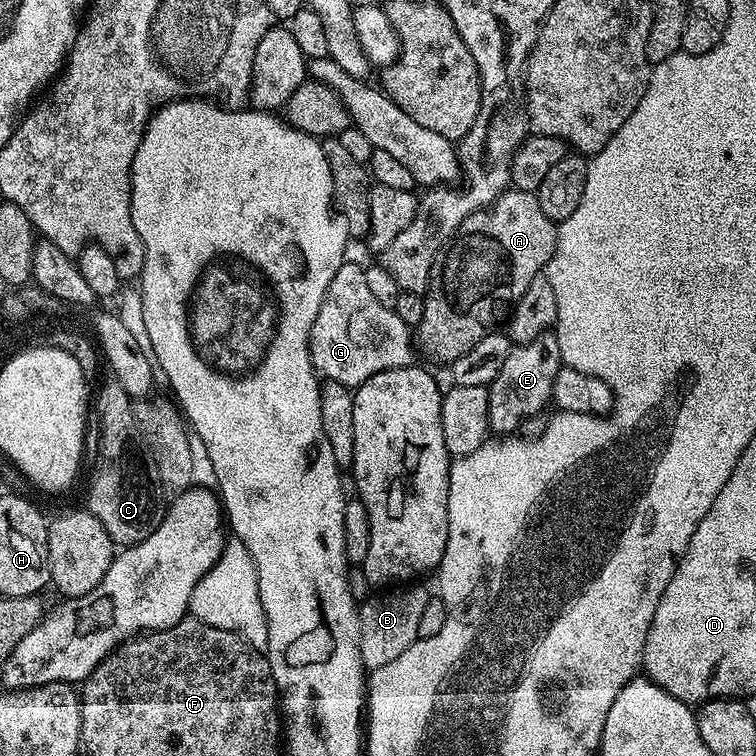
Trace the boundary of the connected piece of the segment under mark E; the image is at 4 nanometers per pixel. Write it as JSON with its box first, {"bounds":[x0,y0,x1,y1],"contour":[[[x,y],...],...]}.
{"bounds":[487,334,562,434],"contour":[[[542,334],[533,340],[517,343],[509,352],[506,362],[502,362],[502,370],[493,378],[492,383],[487,385],[488,389],[488,426],[489,429],[500,431],[500,434],[512,434],[516,427],[523,422],[527,416],[536,416],[544,407],[549,407],[552,398],[552,386],[555,375],[558,374],[562,365],[558,342],[555,335]]]}

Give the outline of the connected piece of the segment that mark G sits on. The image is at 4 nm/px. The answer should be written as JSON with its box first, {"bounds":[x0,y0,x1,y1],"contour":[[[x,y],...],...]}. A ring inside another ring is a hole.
{"bounds":[308,262,414,390],"contour":[[[352,262],[344,263],[324,291],[318,318],[314,318],[308,335],[308,353],[313,369],[324,380],[333,380],[355,390],[362,382],[374,378],[374,374],[409,367],[413,363],[412,348],[414,352],[414,336],[408,324],[402,322],[396,312],[388,314],[388,308],[382,310],[382,306],[374,302],[374,294],[370,294],[370,289],[366,288],[364,268]],[[376,328],[378,336],[382,332],[382,344],[362,344],[372,338],[372,330]]]}

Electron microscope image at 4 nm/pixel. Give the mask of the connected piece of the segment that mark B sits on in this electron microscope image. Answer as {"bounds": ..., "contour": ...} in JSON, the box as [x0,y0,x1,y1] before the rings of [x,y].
{"bounds":[358,582,430,670],"contour":[[[412,582],[407,586],[396,586],[391,590],[381,592],[384,592],[381,596],[369,595],[358,608],[360,657],[365,669],[368,670],[386,666],[386,662],[394,662],[394,658],[398,658],[402,650],[406,650],[418,639],[418,622],[426,611],[426,602],[430,599],[430,592],[427,592],[420,582]]]}

